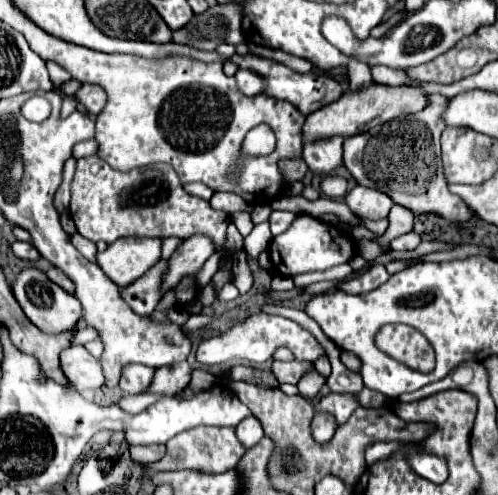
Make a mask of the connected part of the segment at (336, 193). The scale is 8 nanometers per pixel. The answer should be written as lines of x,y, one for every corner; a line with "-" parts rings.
326,176
320,182
320,188
330,198
340,198
346,194
346,178
342,176

